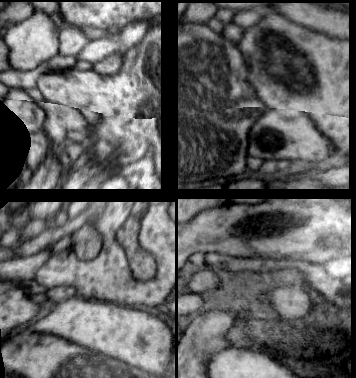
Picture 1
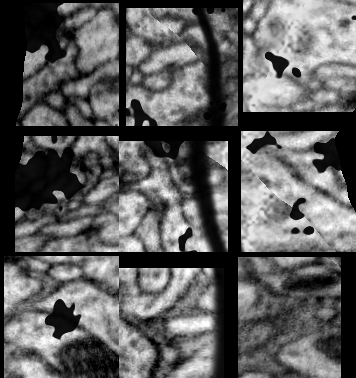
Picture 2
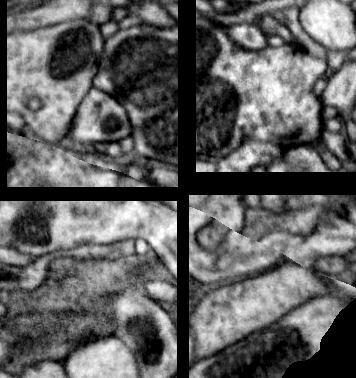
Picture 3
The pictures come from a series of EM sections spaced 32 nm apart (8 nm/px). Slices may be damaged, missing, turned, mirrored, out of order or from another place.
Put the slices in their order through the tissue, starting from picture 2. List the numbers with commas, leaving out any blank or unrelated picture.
2, 1, 3

